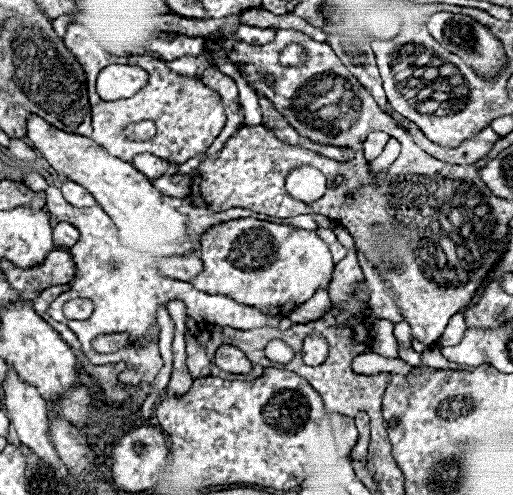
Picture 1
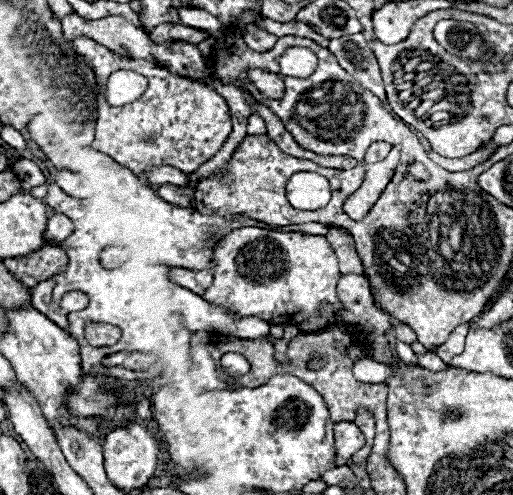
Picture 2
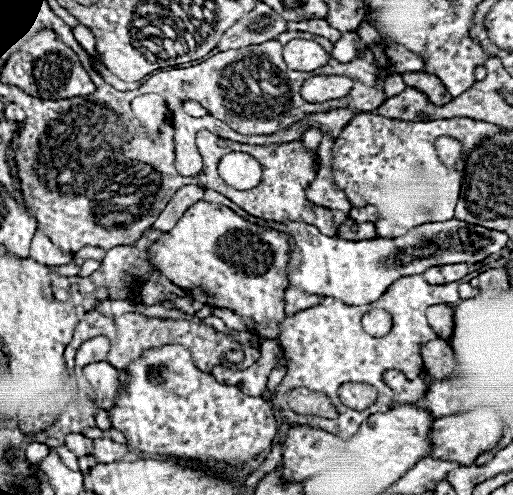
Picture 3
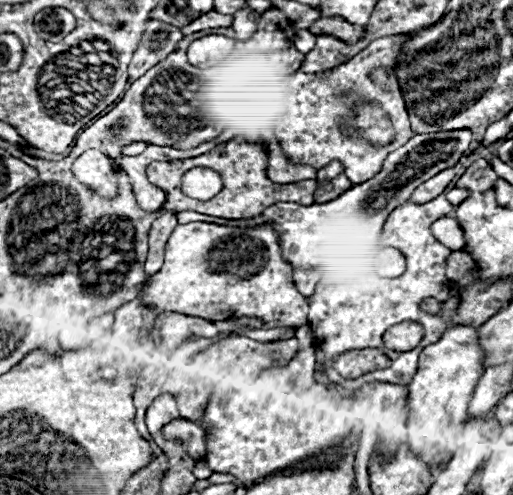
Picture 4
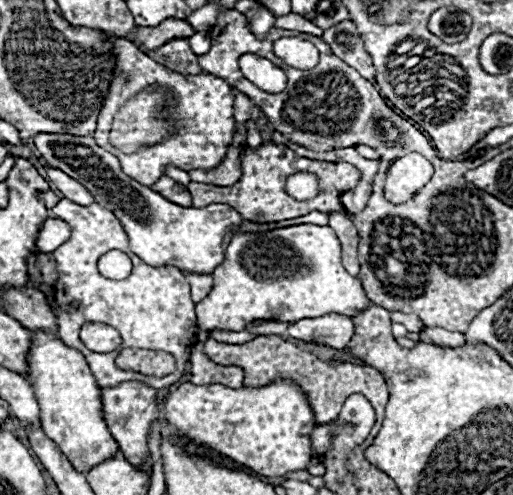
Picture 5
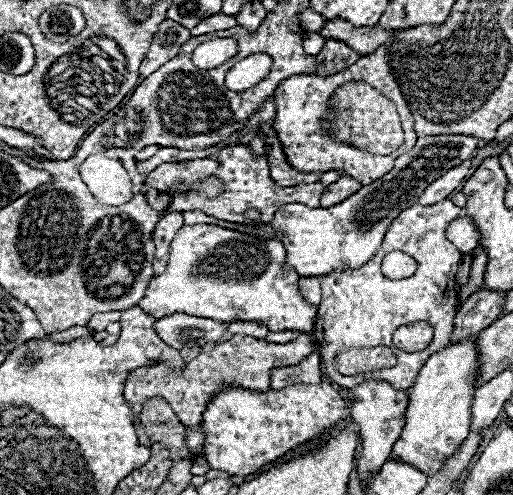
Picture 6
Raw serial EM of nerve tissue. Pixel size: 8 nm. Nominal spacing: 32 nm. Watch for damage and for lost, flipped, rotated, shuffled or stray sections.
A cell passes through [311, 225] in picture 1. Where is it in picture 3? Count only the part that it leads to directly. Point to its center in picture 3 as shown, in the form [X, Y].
[213, 197]

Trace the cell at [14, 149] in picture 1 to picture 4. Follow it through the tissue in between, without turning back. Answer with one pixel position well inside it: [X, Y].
[498, 131]

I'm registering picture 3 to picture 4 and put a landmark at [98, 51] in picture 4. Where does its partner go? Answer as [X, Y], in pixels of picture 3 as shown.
[203, 7]

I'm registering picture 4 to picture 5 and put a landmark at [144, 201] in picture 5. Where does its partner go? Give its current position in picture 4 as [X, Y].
[360, 199]

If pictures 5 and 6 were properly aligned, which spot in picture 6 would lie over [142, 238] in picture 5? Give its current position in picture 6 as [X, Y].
[370, 238]

